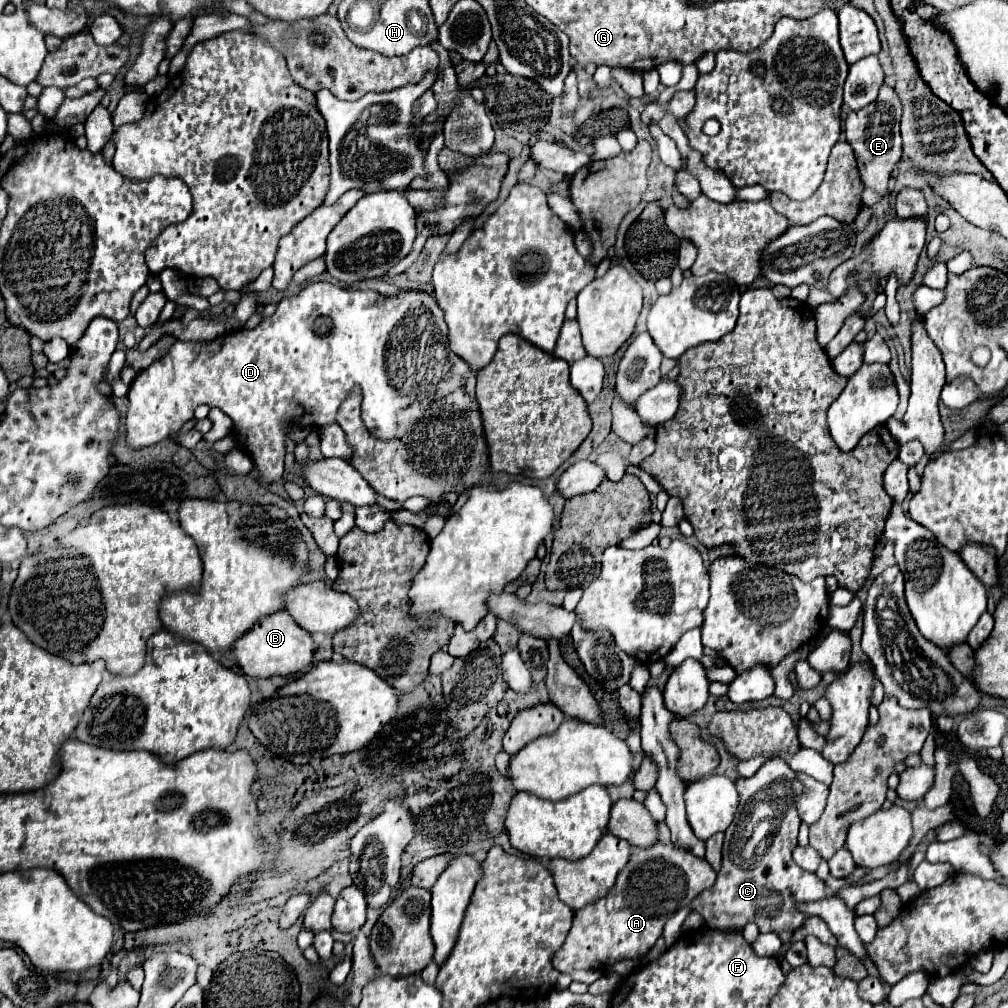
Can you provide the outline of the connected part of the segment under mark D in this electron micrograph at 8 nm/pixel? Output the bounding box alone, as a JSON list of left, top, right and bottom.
[126,282,470,482]

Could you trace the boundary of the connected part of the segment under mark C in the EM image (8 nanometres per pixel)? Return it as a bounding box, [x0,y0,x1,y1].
[690,758,826,932]

